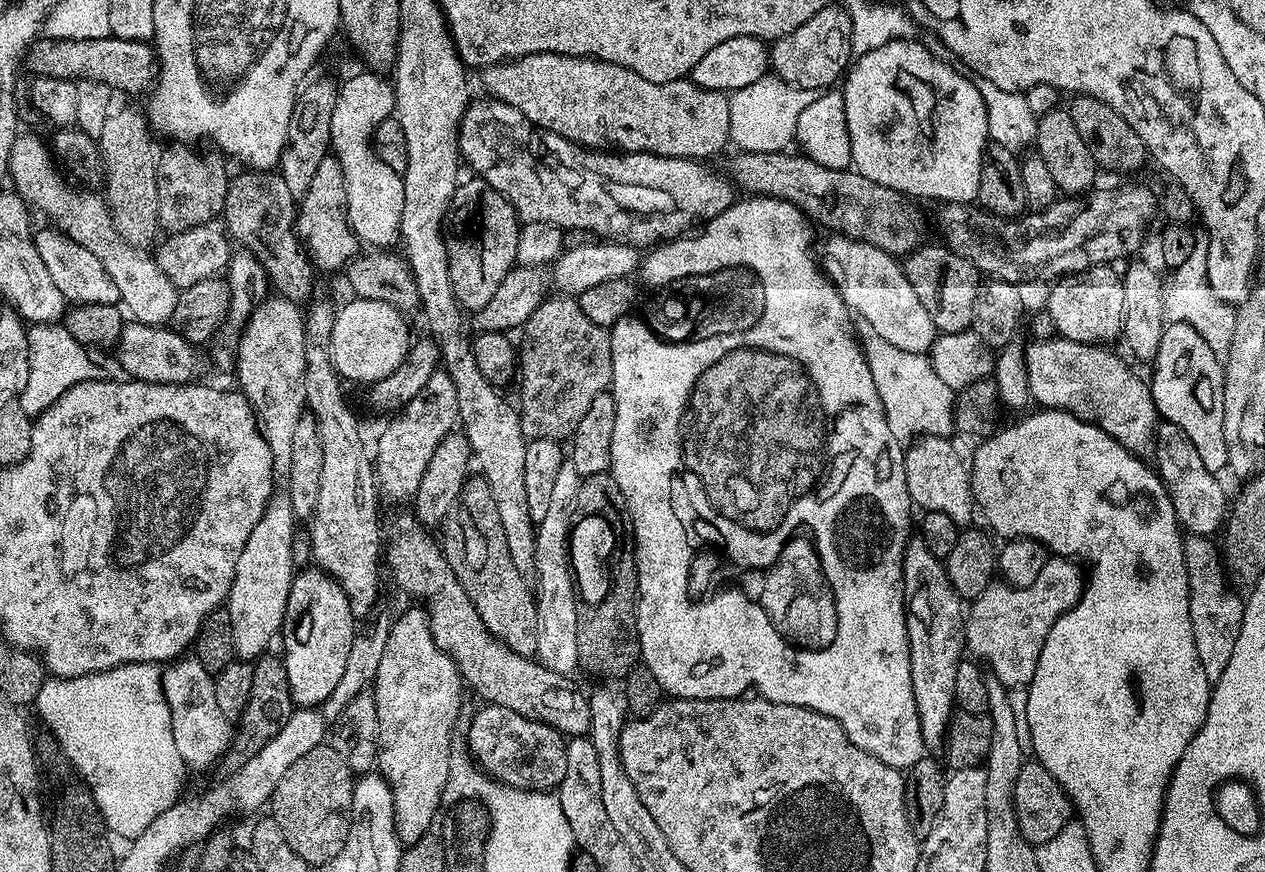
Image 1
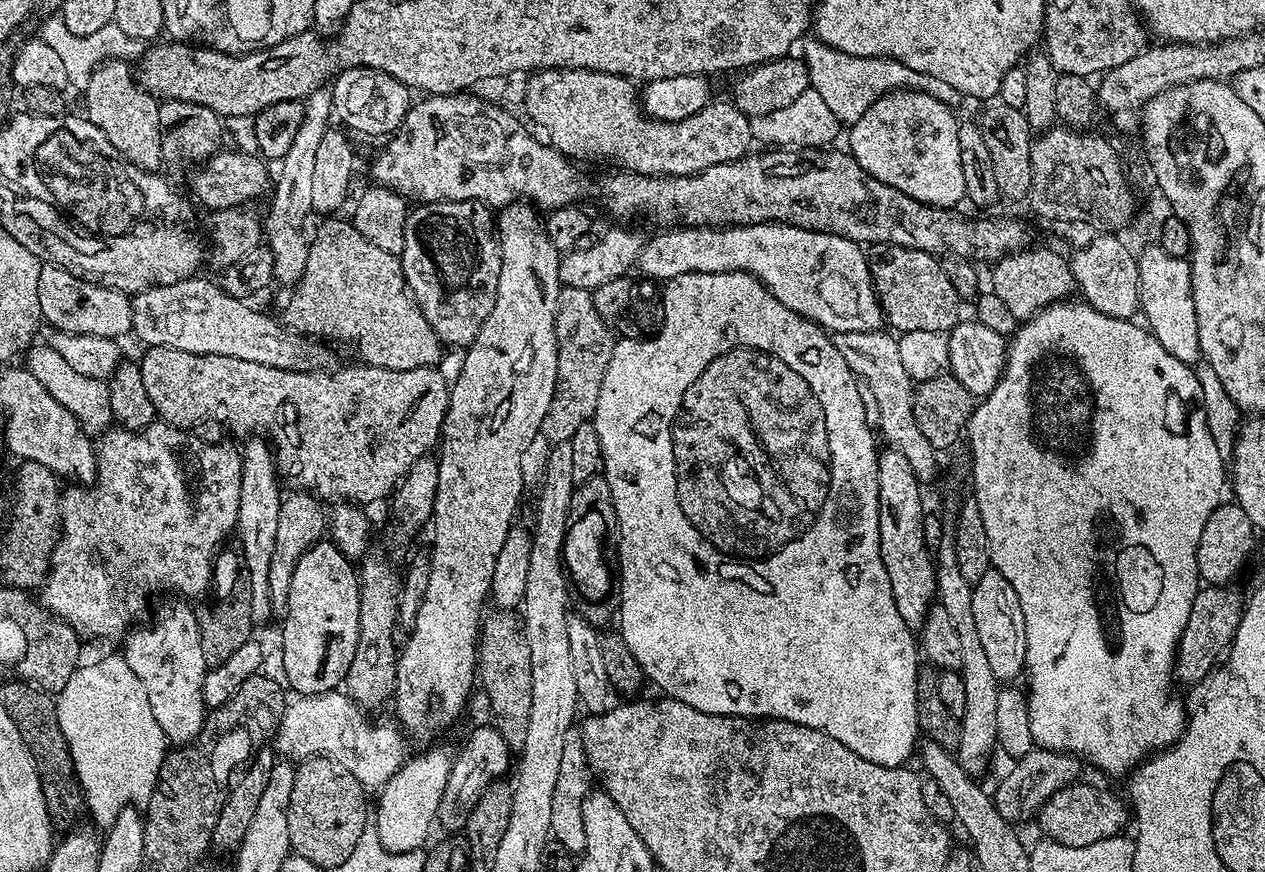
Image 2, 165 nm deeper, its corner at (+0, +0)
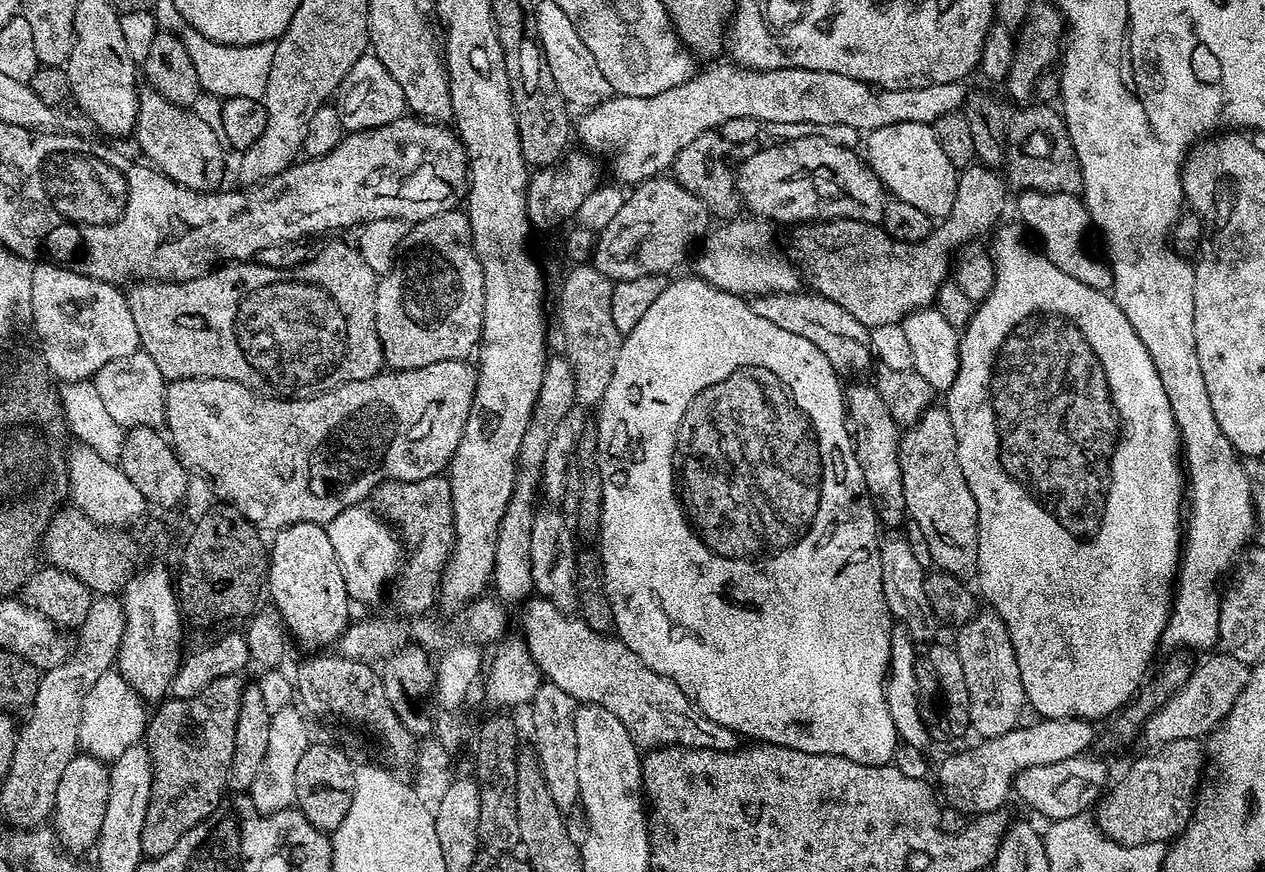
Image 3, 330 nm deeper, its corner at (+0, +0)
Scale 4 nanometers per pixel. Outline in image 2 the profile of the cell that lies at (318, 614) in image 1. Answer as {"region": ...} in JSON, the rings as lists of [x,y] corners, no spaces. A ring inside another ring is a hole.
{"region":[[[315,544],[298,558],[298,566],[294,566],[294,582],[290,582],[288,609],[282,613],[282,620],[284,633],[279,634],[278,641],[282,644],[288,688],[301,696],[337,691],[350,670],[350,662],[354,662],[360,629],[360,577],[353,561],[344,557],[337,544]]]}

